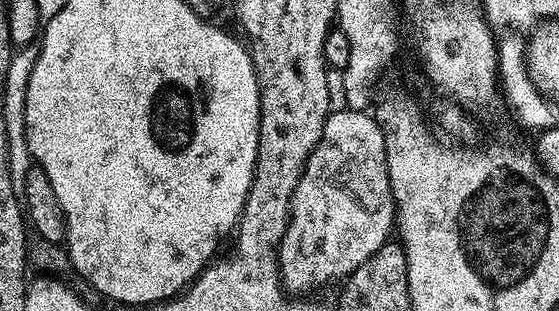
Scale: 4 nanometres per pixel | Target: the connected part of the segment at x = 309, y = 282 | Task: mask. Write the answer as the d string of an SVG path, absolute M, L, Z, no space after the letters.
M332 110L327 115L327 123L323 129L323 135L318 144L313 148L313 152L307 161L307 167L303 170L301 180L291 197L291 218L285 228L285 236L279 245L279 277L283 279L283 285L291 292L311 292L314 286L323 286L326 282L331 282L334 278L338 280L346 279L347 275L354 272L377 248L385 245L393 234L393 227L396 225L395 220L395 194L391 191L391 181L389 180L389 168L387 167L387 135L383 131L378 121L366 110Z

